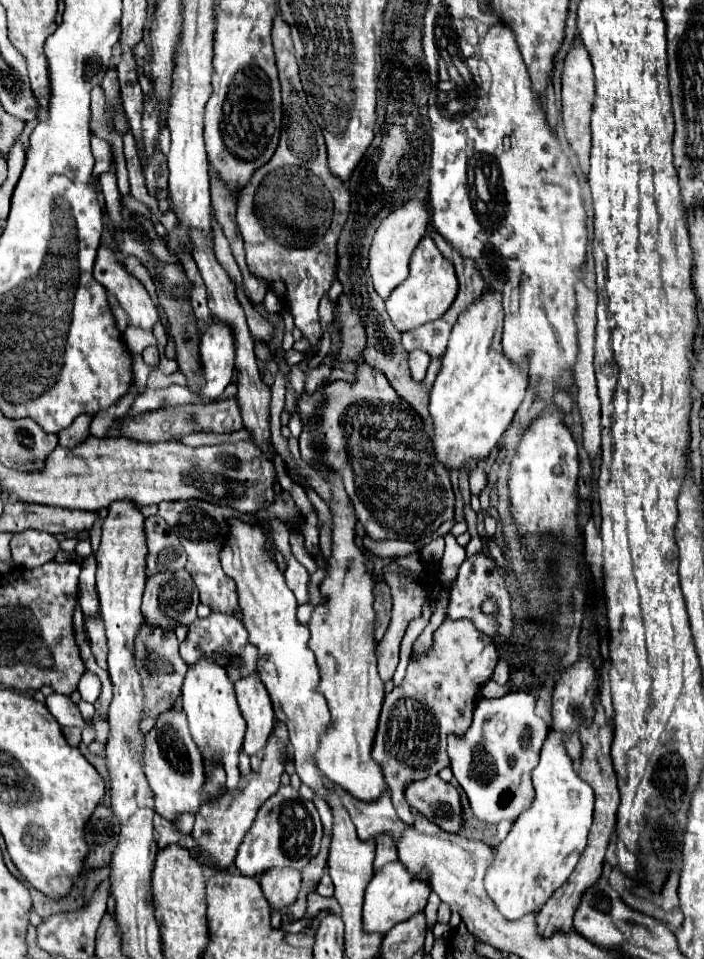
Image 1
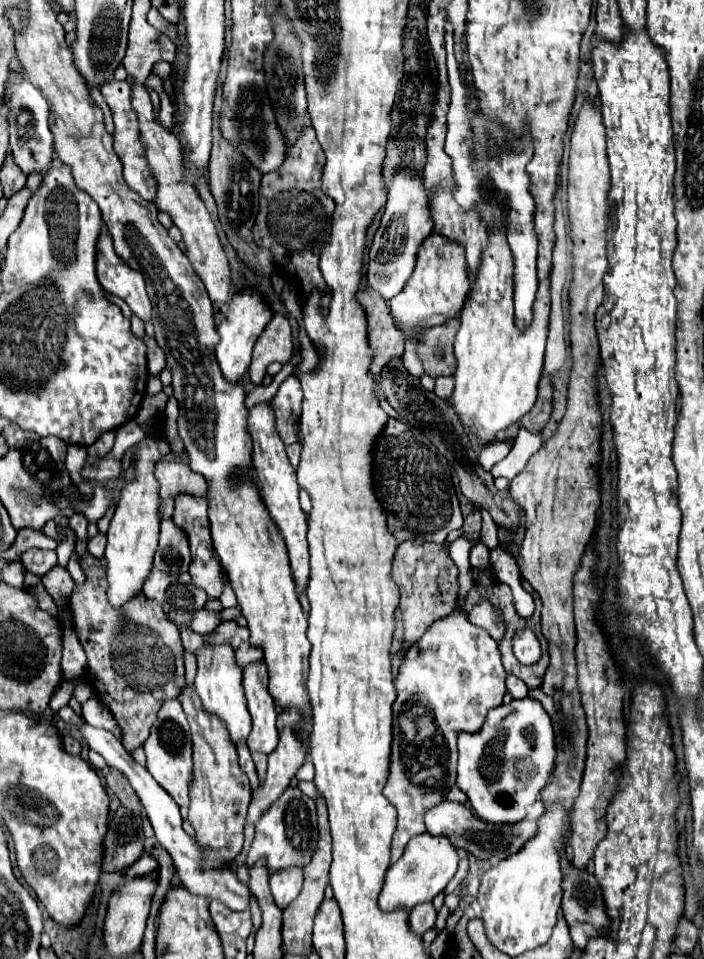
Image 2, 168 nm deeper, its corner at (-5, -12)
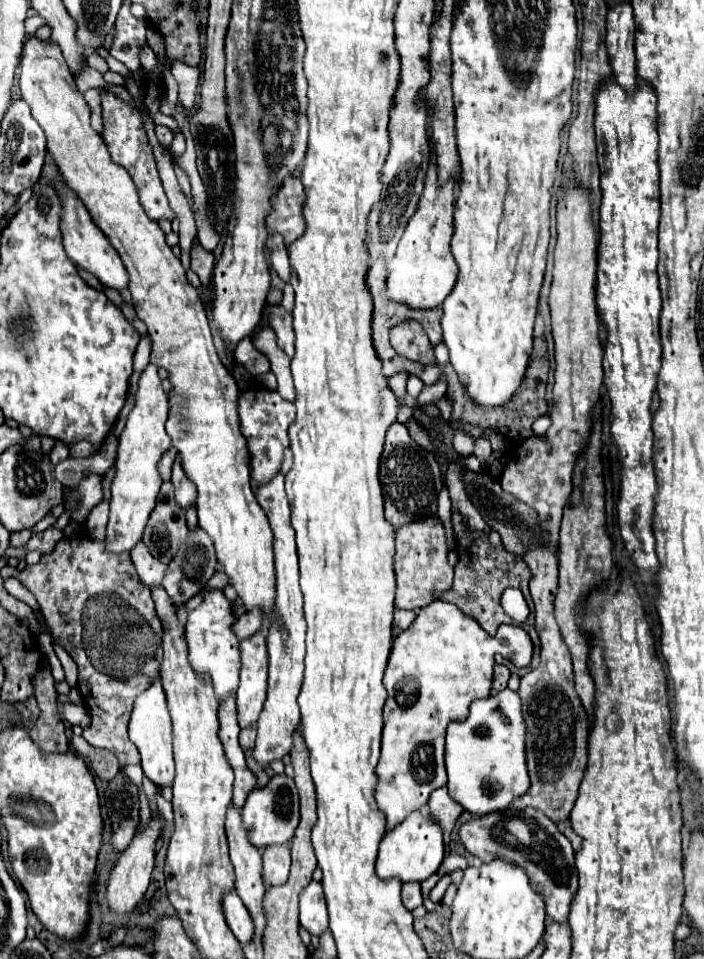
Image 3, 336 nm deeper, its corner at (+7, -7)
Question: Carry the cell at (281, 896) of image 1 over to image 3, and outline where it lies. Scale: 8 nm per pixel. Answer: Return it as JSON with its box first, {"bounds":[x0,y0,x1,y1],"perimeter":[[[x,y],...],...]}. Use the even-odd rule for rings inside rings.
{"bounds":[263,846,291,888],"perimeter":[[[267,846],[263,850],[263,882],[267,888],[279,886],[287,882],[289,876],[289,866],[291,866],[291,854],[289,846]]]}

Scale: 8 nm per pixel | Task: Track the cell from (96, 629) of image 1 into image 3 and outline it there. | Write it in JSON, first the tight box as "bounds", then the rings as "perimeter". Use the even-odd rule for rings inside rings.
{"bounds":[15,536,163,766],"perimeter":[[[77,536],[61,540],[51,554],[43,556],[39,564],[25,566],[15,576],[37,598],[45,626],[53,640],[63,646],[79,666],[79,692],[81,698],[85,698],[85,706],[91,714],[91,726],[83,730],[83,738],[95,748],[111,750],[121,766],[139,764],[139,752],[127,736],[127,724],[139,692],[143,692],[147,686],[151,686],[153,680],[159,678],[163,660],[163,624],[157,618],[151,590],[141,584],[131,556],[109,554],[103,542],[91,540],[87,536]]]}

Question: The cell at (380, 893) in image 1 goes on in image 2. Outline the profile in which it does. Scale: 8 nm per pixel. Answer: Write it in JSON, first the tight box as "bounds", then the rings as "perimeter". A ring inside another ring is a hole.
{"bounds":[379,831,459,911],"perimeter":[[[427,831],[425,835],[415,835],[415,839],[407,843],[401,859],[389,867],[383,891],[379,895],[379,907],[383,911],[393,911],[399,907],[407,907],[411,911],[417,903],[431,901],[453,879],[457,863],[459,863],[457,851],[447,837],[435,837]]]}

